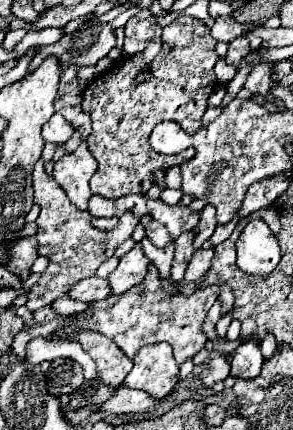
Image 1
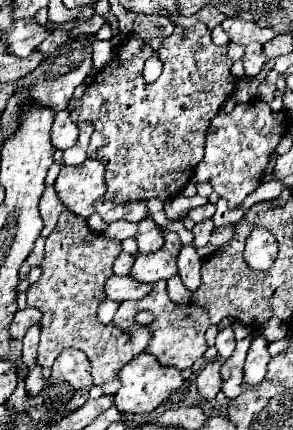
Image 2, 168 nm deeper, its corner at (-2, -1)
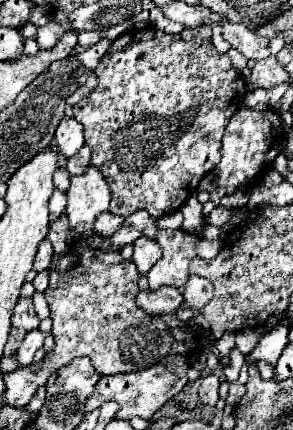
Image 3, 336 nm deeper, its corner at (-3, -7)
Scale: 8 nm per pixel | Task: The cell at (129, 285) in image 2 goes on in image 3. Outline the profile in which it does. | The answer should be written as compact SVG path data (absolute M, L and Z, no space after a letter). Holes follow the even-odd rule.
M160 287L156 291L140 291L136 297L136 303L150 315L174 313L182 305L182 293L176 287Z

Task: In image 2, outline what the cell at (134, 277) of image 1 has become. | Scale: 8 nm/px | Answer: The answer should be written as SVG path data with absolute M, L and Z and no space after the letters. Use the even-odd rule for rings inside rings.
M165 231L165 245L155 253L137 253L131 267L131 277L141 283L155 283L159 279L169 279L177 275L177 255L181 241L177 233Z

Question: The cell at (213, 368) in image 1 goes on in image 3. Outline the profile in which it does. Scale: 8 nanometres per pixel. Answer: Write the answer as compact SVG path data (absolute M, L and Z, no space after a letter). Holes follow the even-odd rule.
M206 375L202 381L200 381L200 387L198 387L198 395L202 399L204 405L216 405L218 401L218 387L220 387L220 381L216 375Z

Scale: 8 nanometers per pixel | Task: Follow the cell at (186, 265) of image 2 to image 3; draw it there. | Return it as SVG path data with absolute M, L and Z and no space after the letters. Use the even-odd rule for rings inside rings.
M190 275L184 285L184 305L196 313L204 309L204 305L214 297L214 287L208 279Z

